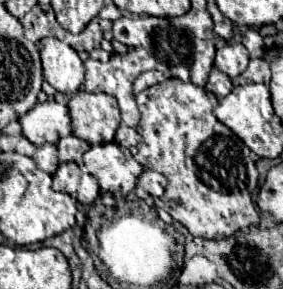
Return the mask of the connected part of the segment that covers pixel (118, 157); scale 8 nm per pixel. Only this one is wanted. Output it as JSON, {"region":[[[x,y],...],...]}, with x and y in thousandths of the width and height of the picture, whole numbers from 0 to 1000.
{"region":[[[375,491],[339,498],[297,533],[297,567],[311,602],[325,602],[360,664],[389,664],[403,685],[445,685],[488,637],[502,574],[473,554],[452,512]]]}

